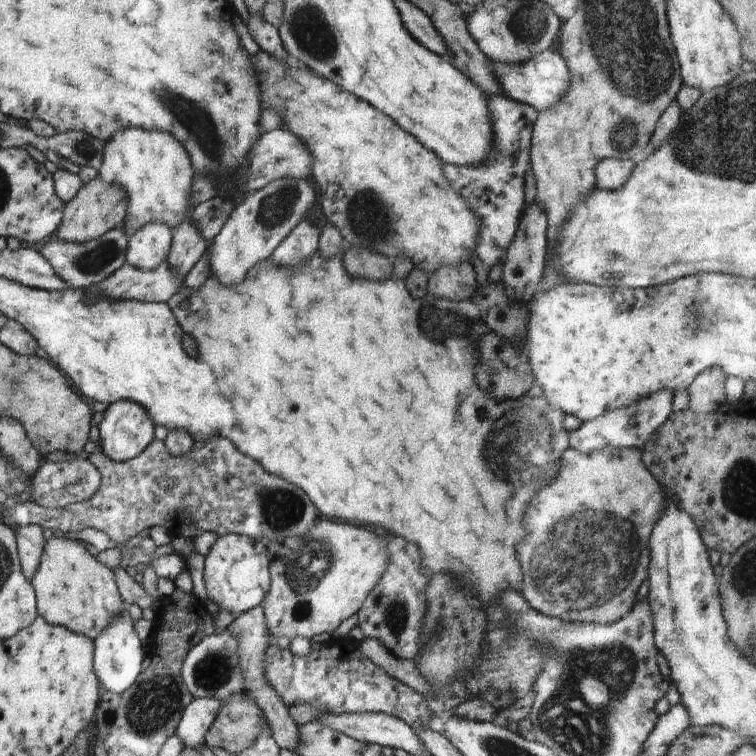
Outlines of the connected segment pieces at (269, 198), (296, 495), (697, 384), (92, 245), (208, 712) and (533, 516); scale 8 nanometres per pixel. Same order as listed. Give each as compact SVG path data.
M295 178L273 180L265 187L246 195L240 204L234 206L208 248L212 275L225 285L242 282L248 270L257 262L270 258L292 229L304 220L306 211L314 204L314 200L312 181Z
M212 435L205 441L194 441L189 451L177 457L168 452L164 441L154 439L138 456L127 461L118 462L108 458L100 447L87 458L101 478L99 487L88 500L67 504L66 507L48 508L32 500L19 503L13 497L8 497L5 498L5 506L10 510L12 520L20 527L38 525L60 535L86 532L94 527L108 534L110 540L118 544L124 544L152 526L165 526L173 538L184 536L194 540L204 532L216 532L218 536L232 533L259 540L266 546L272 542L282 542L288 536L304 536L316 520L316 508L300 488L264 472L260 464L236 450L236 446L223 436Z
M718 367L703 370L689 384L690 410L695 413L708 414L726 402L725 382L727 374Z
M116 228L109 230L100 238L85 243L48 238L37 248L38 252L50 263L57 277L64 280L71 288L82 290L98 284L125 263L128 241L129 238L124 232Z
M196 697L191 700L175 732L186 747L195 747L205 742L206 733L224 703L224 700L214 697Z
M608 446L592 452L572 448L564 450L556 478L531 498L522 520L528 534L518 544L516 554L522 566L522 596L526 602L543 615L571 623L607 625L619 621L632 610L638 587L649 577L649 538L666 502L665 490L645 467L641 449Z

